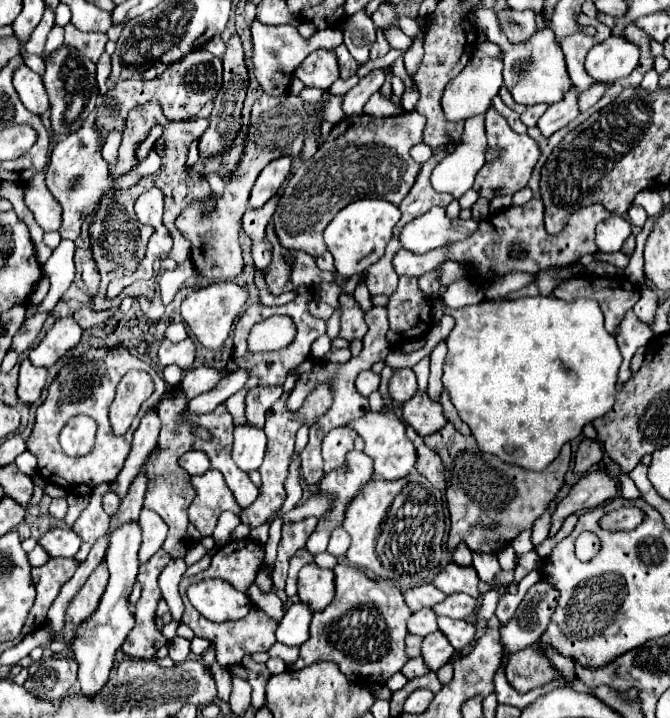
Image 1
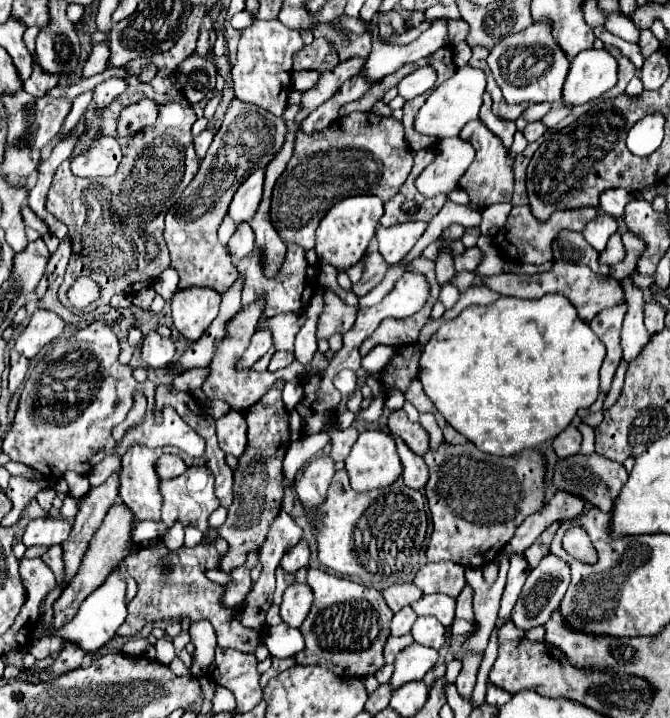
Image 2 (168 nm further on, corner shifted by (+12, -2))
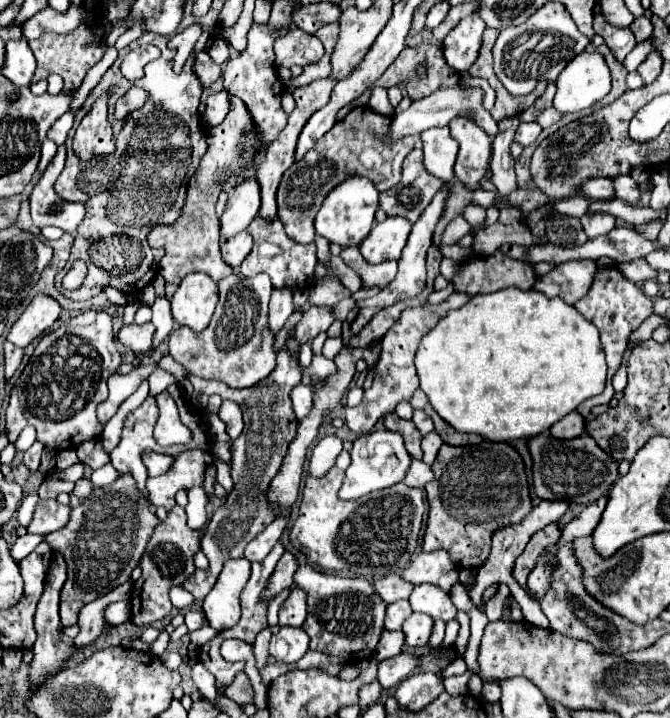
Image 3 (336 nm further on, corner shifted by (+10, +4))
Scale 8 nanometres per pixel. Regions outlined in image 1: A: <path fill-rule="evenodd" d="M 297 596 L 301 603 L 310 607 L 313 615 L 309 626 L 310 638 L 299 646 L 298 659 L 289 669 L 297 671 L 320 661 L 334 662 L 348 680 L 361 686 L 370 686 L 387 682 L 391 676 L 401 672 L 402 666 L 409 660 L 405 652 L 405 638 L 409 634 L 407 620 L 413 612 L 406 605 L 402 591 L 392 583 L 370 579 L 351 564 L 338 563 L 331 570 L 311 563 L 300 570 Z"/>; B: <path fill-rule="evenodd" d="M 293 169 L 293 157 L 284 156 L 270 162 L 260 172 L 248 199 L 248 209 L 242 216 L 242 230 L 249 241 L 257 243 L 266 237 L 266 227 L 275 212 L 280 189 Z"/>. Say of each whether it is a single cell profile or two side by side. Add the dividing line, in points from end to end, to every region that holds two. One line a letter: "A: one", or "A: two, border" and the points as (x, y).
A: two, border (333, 570), (334, 594), (321, 610), (313, 613)
B: two, border (277, 196), (273, 196), (261, 207), (248, 209)

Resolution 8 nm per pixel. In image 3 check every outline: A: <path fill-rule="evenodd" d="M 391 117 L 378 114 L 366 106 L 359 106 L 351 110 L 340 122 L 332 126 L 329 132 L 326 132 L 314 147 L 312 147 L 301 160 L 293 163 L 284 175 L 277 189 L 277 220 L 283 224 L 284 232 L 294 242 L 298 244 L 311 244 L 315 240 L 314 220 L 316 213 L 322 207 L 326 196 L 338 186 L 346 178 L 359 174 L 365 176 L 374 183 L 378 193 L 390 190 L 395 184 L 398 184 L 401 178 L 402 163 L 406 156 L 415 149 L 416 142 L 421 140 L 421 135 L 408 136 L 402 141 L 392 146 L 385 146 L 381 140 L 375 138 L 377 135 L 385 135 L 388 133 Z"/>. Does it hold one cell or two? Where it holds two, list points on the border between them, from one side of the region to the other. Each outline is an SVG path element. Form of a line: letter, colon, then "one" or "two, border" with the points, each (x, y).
A: one

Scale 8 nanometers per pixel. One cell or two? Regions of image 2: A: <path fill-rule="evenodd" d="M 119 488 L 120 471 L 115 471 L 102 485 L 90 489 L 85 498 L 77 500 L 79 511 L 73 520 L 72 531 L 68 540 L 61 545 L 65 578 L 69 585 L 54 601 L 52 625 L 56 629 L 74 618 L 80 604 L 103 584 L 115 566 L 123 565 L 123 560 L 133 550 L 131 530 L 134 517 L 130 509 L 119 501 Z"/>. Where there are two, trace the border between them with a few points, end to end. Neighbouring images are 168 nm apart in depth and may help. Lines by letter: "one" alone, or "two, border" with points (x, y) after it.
A: two, border (118, 501), (107, 510), (101, 524), (91, 535), (79, 568), (68, 581)

